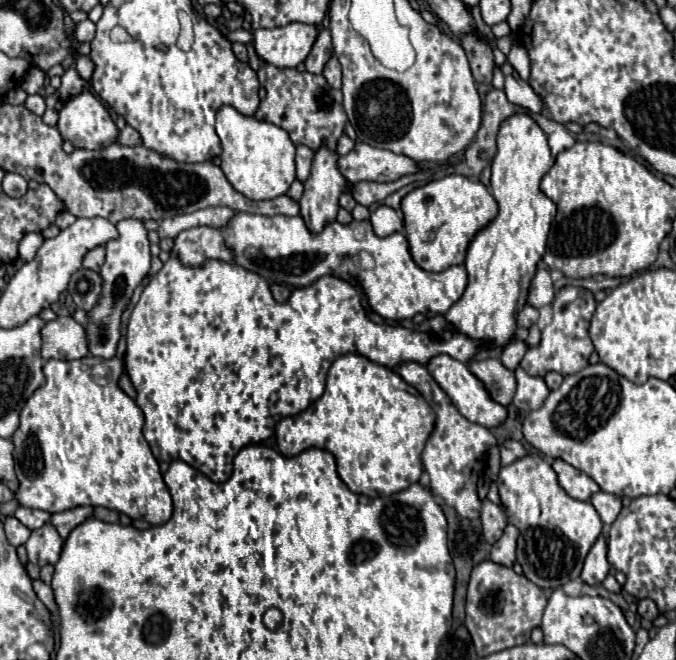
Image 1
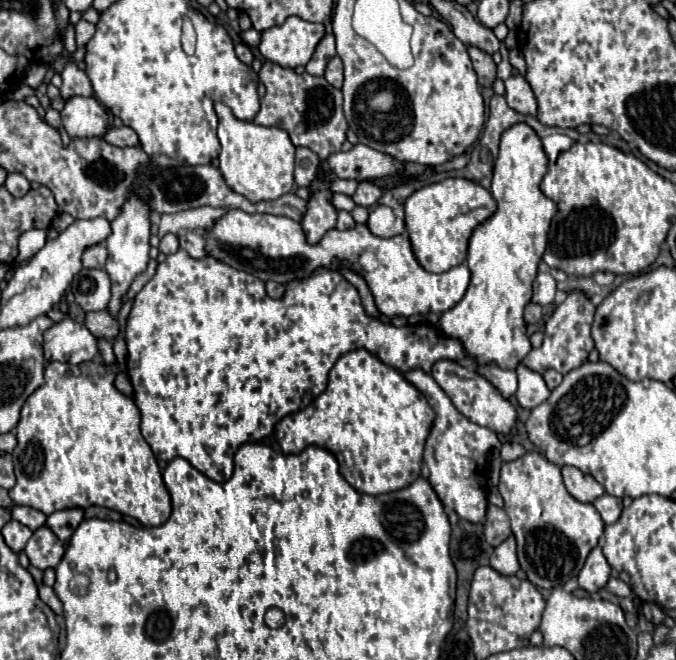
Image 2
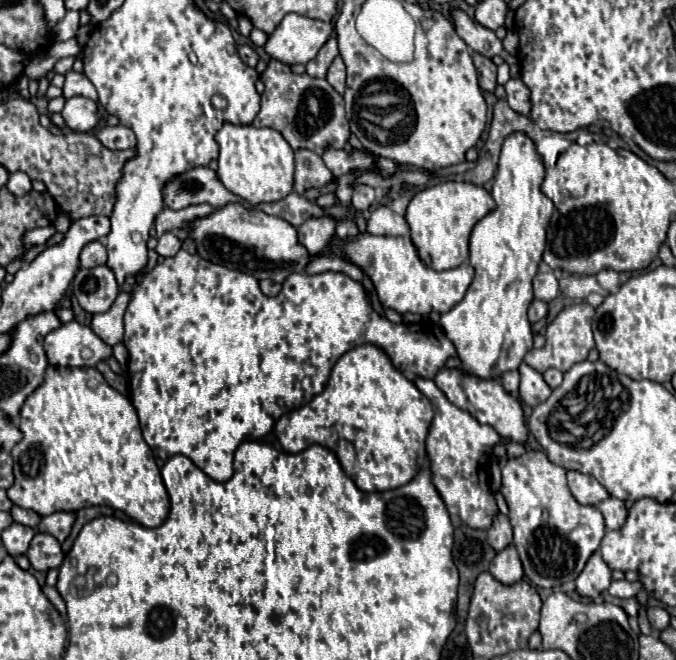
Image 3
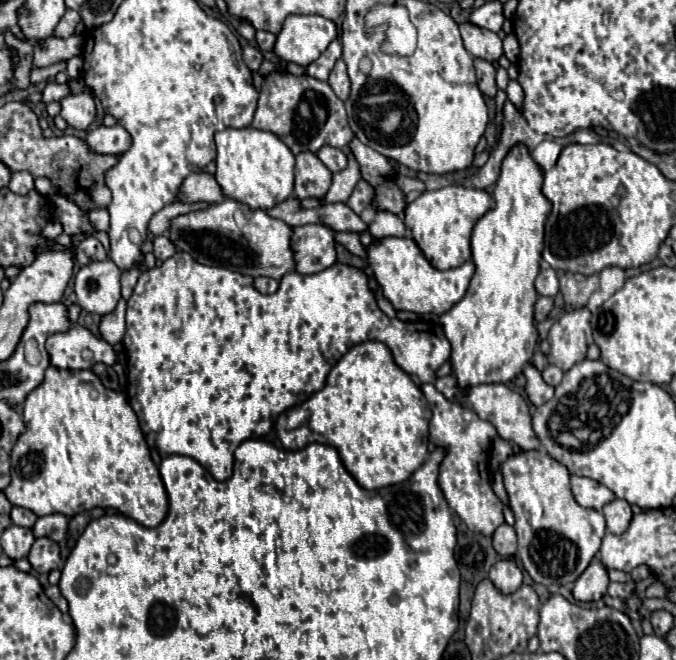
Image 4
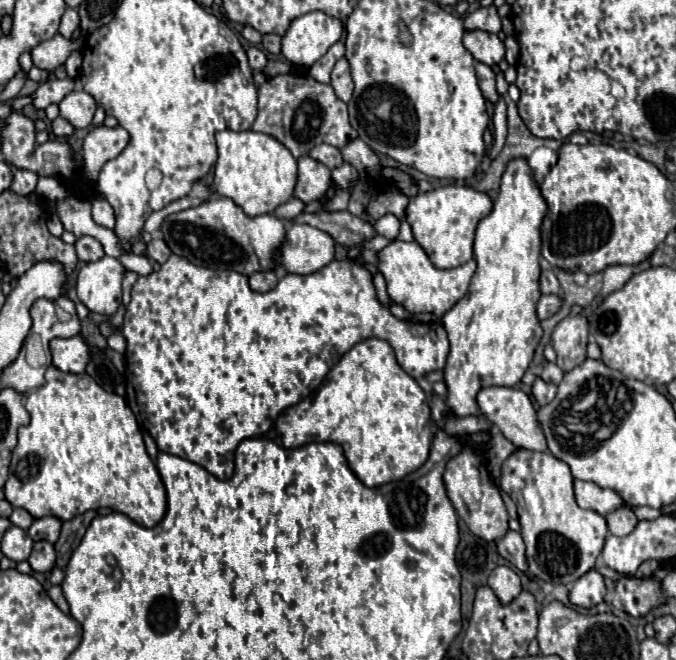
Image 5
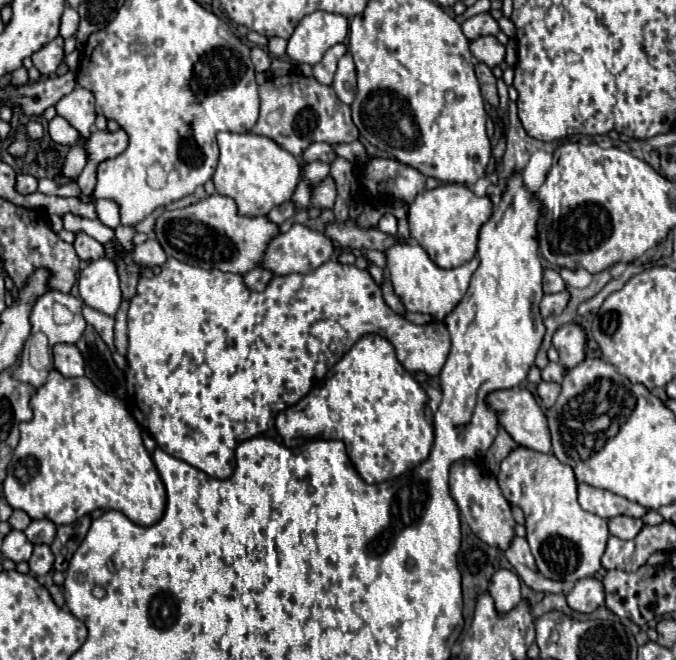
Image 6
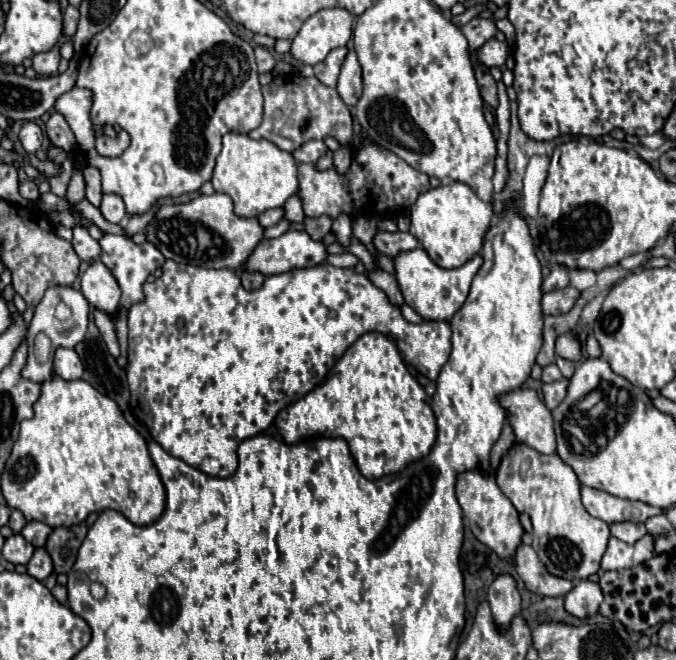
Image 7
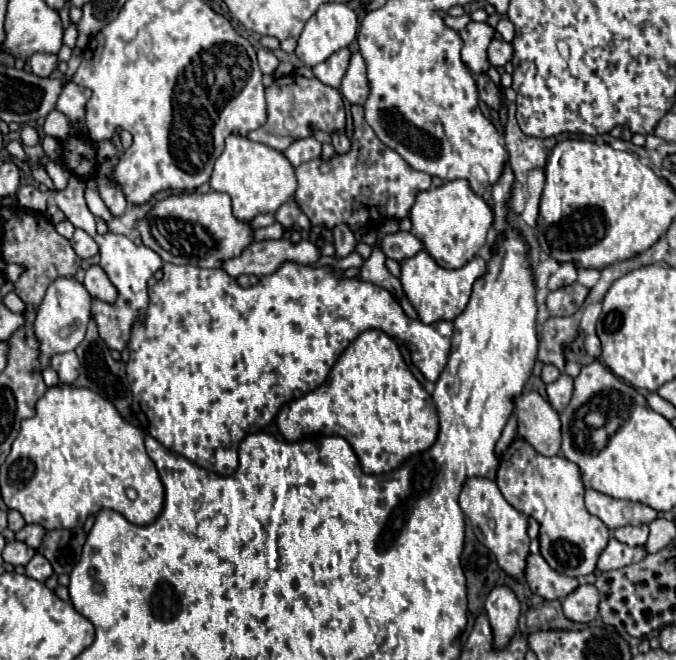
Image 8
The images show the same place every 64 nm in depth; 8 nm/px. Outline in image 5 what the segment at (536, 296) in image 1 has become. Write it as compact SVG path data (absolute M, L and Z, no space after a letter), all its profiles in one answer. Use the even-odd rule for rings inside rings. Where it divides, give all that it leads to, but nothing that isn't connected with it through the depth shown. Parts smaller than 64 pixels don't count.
M544 270L540 274L540 292L542 294L560 294L560 284L554 270Z

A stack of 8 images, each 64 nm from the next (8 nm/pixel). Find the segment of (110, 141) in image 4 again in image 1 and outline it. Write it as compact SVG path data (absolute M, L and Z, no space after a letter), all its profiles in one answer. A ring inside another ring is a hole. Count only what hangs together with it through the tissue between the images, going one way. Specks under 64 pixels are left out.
M126 126L126 128L120 132L118 142L120 142L120 144L124 144L124 146L138 146L138 144L142 144L140 134L138 134L132 126Z

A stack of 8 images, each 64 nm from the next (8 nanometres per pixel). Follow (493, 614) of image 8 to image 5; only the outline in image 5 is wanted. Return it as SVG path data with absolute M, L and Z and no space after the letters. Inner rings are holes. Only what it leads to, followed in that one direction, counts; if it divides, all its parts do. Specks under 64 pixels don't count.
M496 566L492 572L490 572L490 578L488 578L488 586L496 592L496 596L508 604L510 600L514 600L522 586L520 586L520 576L516 570L508 568L508 566Z

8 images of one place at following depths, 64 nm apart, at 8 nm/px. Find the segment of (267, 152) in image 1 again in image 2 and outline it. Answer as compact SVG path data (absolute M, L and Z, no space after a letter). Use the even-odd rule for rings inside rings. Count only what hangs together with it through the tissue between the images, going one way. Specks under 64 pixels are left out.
M216 102L218 114L218 138L222 144L220 152L220 172L226 184L246 196L250 202L276 200L294 190L294 144L290 142L288 132L274 126L260 126L252 120L238 120L232 110Z

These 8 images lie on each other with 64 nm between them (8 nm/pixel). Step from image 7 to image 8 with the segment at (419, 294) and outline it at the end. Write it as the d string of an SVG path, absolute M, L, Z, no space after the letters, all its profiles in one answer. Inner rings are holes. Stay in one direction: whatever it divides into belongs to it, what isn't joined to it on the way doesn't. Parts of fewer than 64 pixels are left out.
M420 250L416 256L400 262L400 282L410 304L416 308L420 320L424 324L432 324L438 320L454 320L466 308L472 284L478 276L484 274L484 270L486 262L480 256L472 258L468 264L464 264L458 270L446 270L440 268L426 250Z

